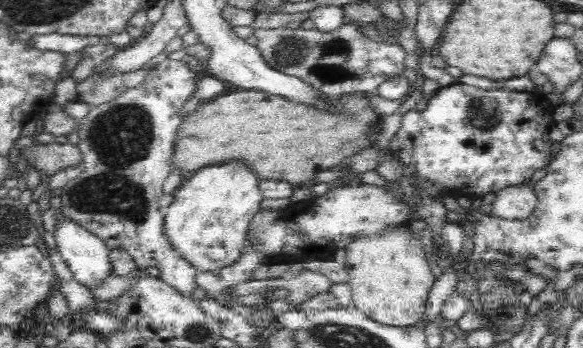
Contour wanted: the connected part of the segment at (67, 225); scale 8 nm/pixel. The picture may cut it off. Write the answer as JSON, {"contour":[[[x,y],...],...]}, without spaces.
{"contour":[[[62,210],[55,214],[55,220],[57,220],[55,224],[56,249],[72,272],[74,280],[89,290],[99,286],[111,273],[111,263],[109,263],[111,250],[102,238],[95,236],[91,231],[67,218]]]}

